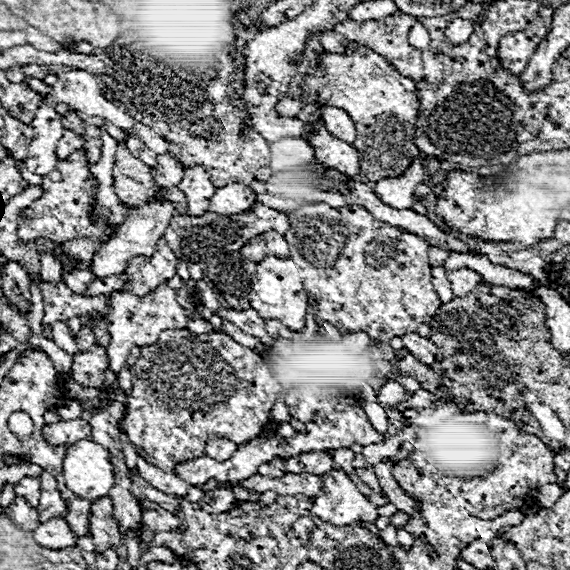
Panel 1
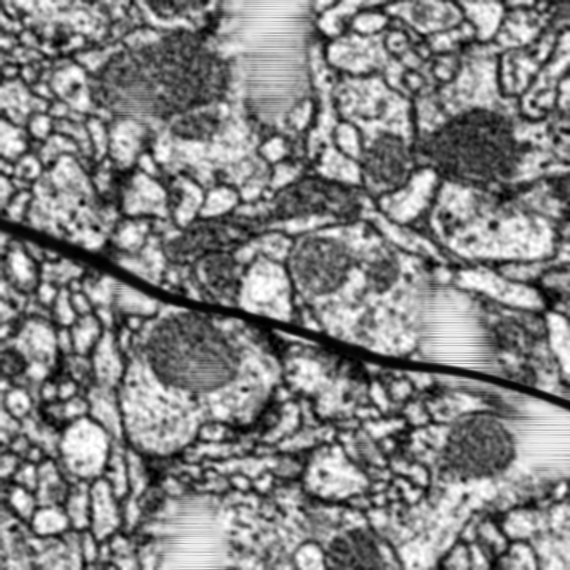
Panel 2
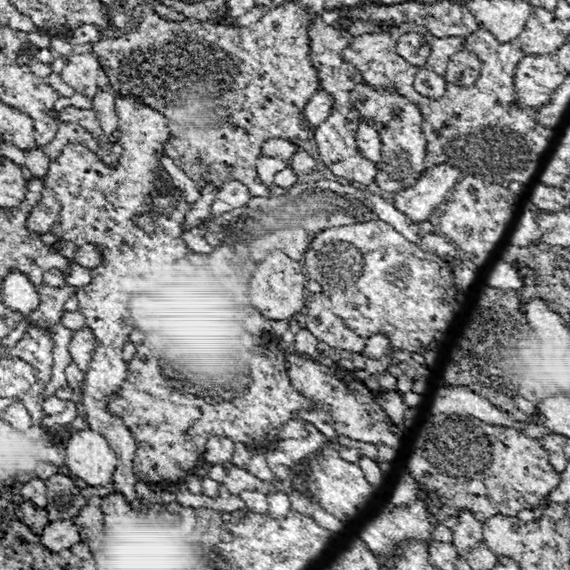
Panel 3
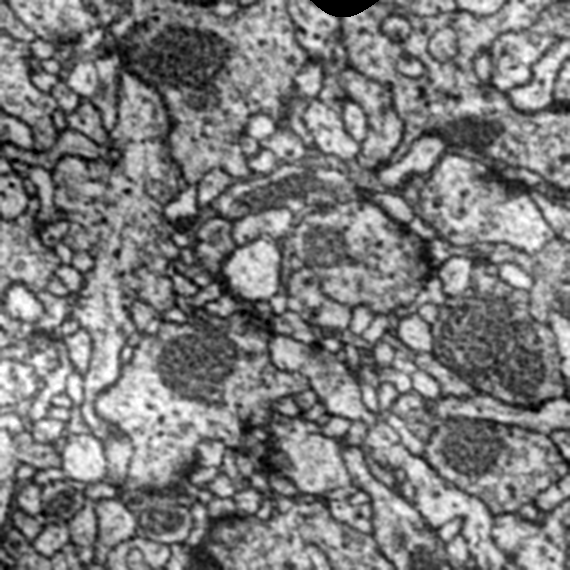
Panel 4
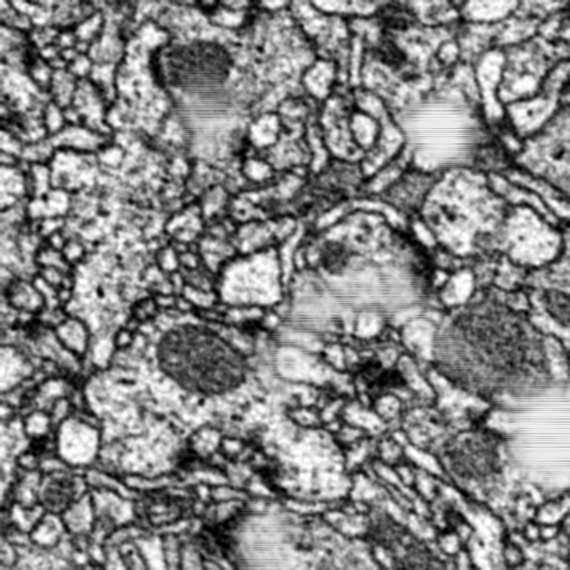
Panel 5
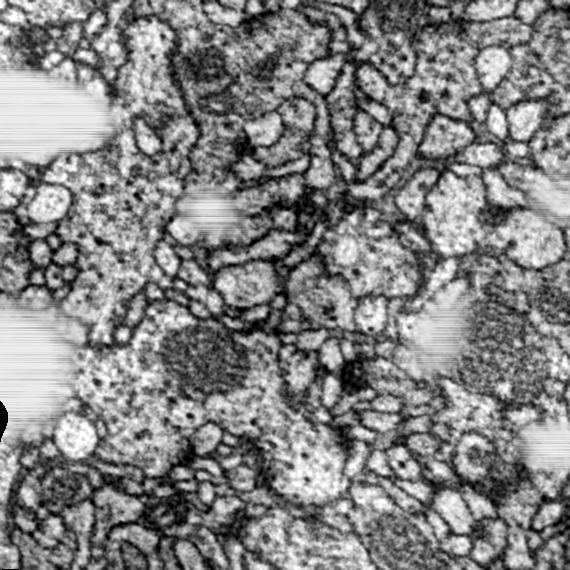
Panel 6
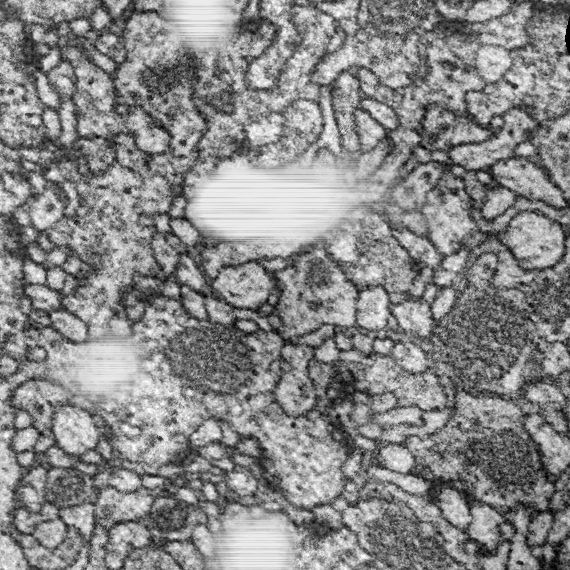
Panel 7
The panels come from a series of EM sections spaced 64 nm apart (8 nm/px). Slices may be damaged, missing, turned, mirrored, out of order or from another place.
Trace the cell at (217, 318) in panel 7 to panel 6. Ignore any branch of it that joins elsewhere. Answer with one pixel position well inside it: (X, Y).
(209, 298)

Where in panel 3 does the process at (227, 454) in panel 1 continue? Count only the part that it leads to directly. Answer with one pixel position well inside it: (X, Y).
(218, 450)

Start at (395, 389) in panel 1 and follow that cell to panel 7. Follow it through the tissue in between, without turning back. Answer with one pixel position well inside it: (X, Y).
(380, 404)

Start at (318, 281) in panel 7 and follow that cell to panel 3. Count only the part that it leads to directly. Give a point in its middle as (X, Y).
(334, 332)

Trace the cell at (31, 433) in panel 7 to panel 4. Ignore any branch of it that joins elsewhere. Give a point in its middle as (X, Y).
(45, 431)

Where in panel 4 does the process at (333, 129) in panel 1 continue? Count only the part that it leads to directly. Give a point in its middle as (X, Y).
(357, 122)

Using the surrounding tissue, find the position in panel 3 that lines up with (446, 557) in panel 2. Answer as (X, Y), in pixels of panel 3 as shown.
(424, 558)

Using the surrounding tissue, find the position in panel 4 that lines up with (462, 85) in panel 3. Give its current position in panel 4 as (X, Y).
(441, 64)

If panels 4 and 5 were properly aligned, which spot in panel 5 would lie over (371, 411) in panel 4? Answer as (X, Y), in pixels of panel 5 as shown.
(376, 422)

